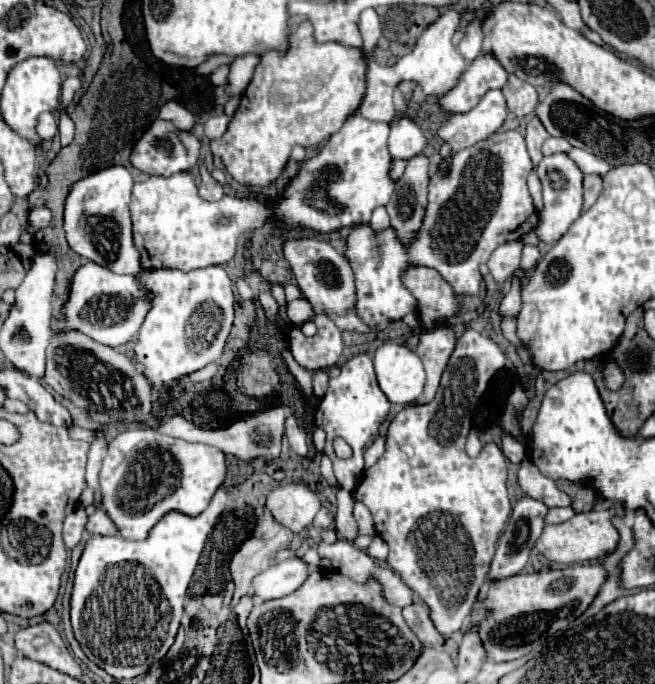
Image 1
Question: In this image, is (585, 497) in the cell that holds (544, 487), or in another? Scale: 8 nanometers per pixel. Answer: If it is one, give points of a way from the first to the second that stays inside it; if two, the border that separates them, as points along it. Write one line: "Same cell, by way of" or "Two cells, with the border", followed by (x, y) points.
Two cells, with the border (556, 481), (556, 485), (563, 492), (565, 492), (565, 494), (567, 494), (567, 496), (569, 496), (569, 498), (571, 499), (570, 507)

